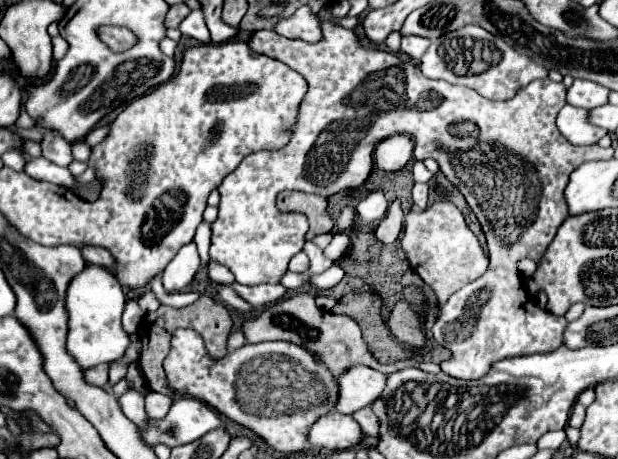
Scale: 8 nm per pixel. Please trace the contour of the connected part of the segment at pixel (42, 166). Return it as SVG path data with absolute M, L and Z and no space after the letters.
M39 157L39 159L31 159L27 161L25 165L25 173L37 181L47 181L47 183L55 183L55 185L61 185L65 189L74 192L83 197L83 192L88 189L101 189L101 181L95 179L87 185L79 185L75 181L75 177L69 173L69 169L61 169L57 165L53 165L51 161L45 161L45 157Z

